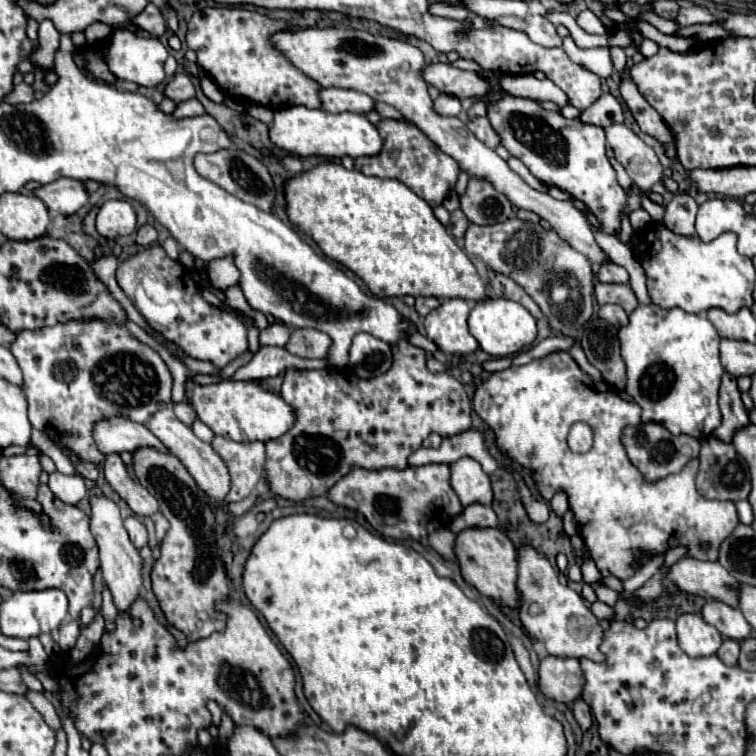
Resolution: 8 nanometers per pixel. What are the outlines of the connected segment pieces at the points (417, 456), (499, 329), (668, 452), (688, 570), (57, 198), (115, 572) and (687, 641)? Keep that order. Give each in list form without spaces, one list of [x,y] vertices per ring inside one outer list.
[[[475,429],[459,433],[455,437],[443,439],[439,449],[417,449],[409,457],[409,465],[425,465],[425,463],[455,463],[461,457],[475,459],[485,473],[493,473],[493,457],[487,455],[483,435]]]
[[[487,299],[479,301],[469,315],[469,331],[479,341],[481,349],[493,357],[511,357],[523,347],[531,345],[537,337],[537,321],[519,303],[509,299]]]
[[[641,423],[637,427],[625,427],[621,437],[629,461],[641,471],[645,481],[659,481],[671,473],[681,471],[691,459],[699,455],[699,441],[689,435],[671,435],[659,423]]]
[[[683,557],[669,569],[665,579],[679,591],[707,599],[719,599],[731,607],[737,607],[737,595],[727,589],[727,585],[733,585],[737,581],[719,563]]]
[[[57,179],[53,183],[39,185],[33,193],[43,199],[51,211],[65,215],[79,211],[83,205],[87,205],[89,199],[83,183],[77,183],[75,179]]]
[[[91,495],[89,505],[91,505],[91,533],[99,547],[99,563],[101,563],[99,569],[113,593],[117,609],[125,611],[125,607],[129,607],[129,603],[133,603],[133,599],[141,591],[141,557],[133,547],[133,543],[129,541],[125,527],[121,525],[121,513],[115,501],[111,501],[105,495]]]
[[[683,613],[677,619],[677,643],[689,657],[709,657],[717,653],[721,635],[701,613]]]

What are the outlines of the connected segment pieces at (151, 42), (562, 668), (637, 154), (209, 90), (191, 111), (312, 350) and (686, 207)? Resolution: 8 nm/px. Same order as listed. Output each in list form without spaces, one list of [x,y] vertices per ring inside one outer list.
[[[115,29],[109,37],[109,51],[105,51],[105,61],[111,73],[119,79],[133,81],[141,87],[157,87],[165,79],[163,63],[169,57],[165,45],[155,37],[141,37],[129,29]]]
[[[545,657],[539,665],[539,689],[541,693],[557,703],[573,705],[583,693],[583,671],[577,659],[557,659]]]
[[[611,125],[605,129],[607,143],[613,147],[617,161],[625,167],[633,183],[643,191],[649,193],[655,183],[663,183],[669,193],[677,193],[677,183],[665,175],[663,165],[659,163],[655,151],[645,145],[631,129],[625,125]]]
[[[201,71],[199,73],[201,75],[201,79],[199,79],[199,83],[201,83],[201,89],[203,89],[203,93],[213,101],[213,103],[217,103],[217,105],[223,105],[223,101],[225,101],[225,95],[221,93],[221,89]]]
[[[193,97],[193,99],[187,99],[187,101],[179,103],[173,115],[177,115],[177,117],[197,117],[197,115],[203,115],[203,113],[205,113],[203,105]]]
[[[299,327],[299,329],[293,329],[291,339],[288,340],[285,347],[291,355],[323,359],[331,347],[331,339],[323,331]]]
[[[677,193],[667,205],[665,205],[665,217],[663,225],[673,231],[675,235],[693,237],[695,235],[695,213],[697,203],[687,193]]]

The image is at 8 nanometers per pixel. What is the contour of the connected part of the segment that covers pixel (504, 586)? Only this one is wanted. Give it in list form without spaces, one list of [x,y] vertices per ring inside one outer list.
[[[465,529],[455,539],[455,553],[463,579],[481,595],[501,601],[509,609],[519,609],[521,593],[517,589],[517,549],[501,529]]]

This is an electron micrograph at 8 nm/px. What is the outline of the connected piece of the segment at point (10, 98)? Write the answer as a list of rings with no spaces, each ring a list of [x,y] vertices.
[[[21,83],[21,85],[13,87],[13,91],[7,93],[3,101],[5,101],[5,103],[11,103],[11,105],[17,105],[17,103],[31,103],[33,99],[35,99],[35,95],[33,95],[31,85]]]

